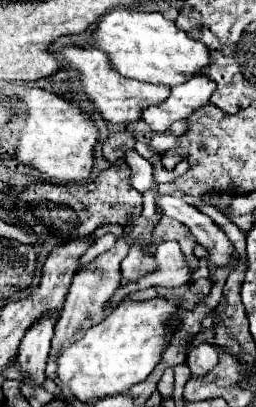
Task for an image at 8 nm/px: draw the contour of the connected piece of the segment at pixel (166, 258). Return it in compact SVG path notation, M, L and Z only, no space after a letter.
M163 241L157 245L157 253L155 253L155 261L159 265L159 269L155 273L149 273L145 277L141 277L141 281L137 283L129 283L125 287L119 287L117 293L111 297L111 305L117 305L123 297L141 291L141 289L149 289L149 287L181 287L185 283L191 281L191 267L185 261L185 255L179 247L177 241Z

